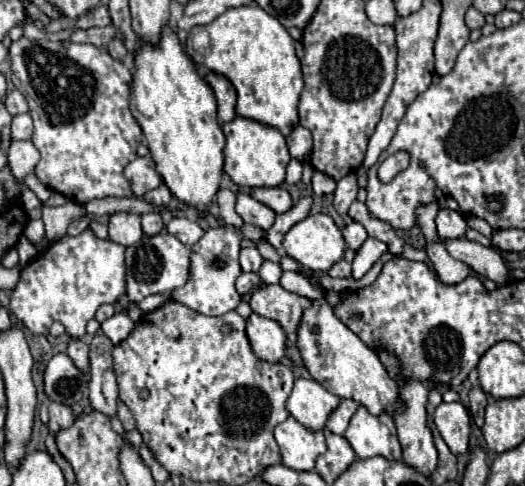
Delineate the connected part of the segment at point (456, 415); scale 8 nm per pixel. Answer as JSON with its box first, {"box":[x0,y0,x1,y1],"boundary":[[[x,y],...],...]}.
{"box":[434,402,470,454],"boundary":[[[442,402],[434,412],[434,424],[452,454],[468,452],[470,414],[462,402]]]}

